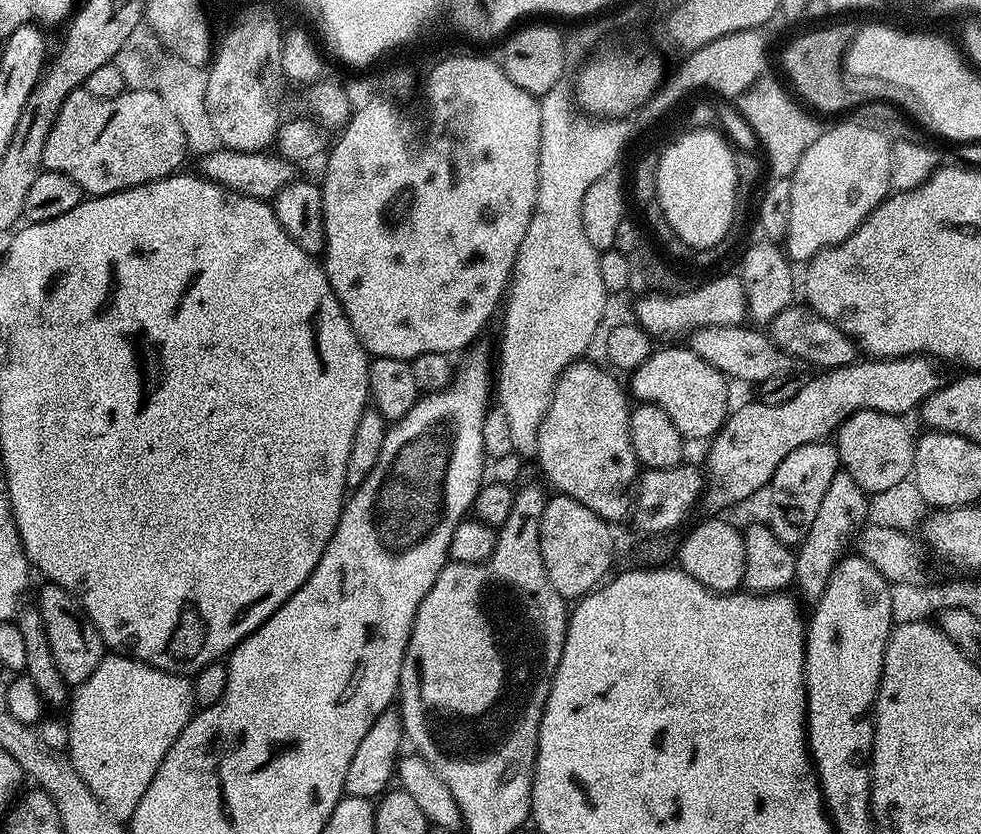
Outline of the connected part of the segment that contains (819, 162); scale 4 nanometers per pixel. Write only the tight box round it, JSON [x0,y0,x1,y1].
[782,122,942,262]

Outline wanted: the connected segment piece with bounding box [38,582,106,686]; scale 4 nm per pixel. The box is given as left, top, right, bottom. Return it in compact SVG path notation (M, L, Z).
M44 582L41 585L38 607L46 626L46 634L50 638L50 650L54 650L54 662L58 662L58 670L70 686L86 682L86 678L94 674L106 655L104 640L75 596L62 590L62 586L57 584Z

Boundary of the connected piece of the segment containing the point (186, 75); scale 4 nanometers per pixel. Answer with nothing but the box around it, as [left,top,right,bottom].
[112,21,220,158]

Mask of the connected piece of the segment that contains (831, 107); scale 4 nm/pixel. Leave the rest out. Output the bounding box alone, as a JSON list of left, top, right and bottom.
[779,24,854,113]

